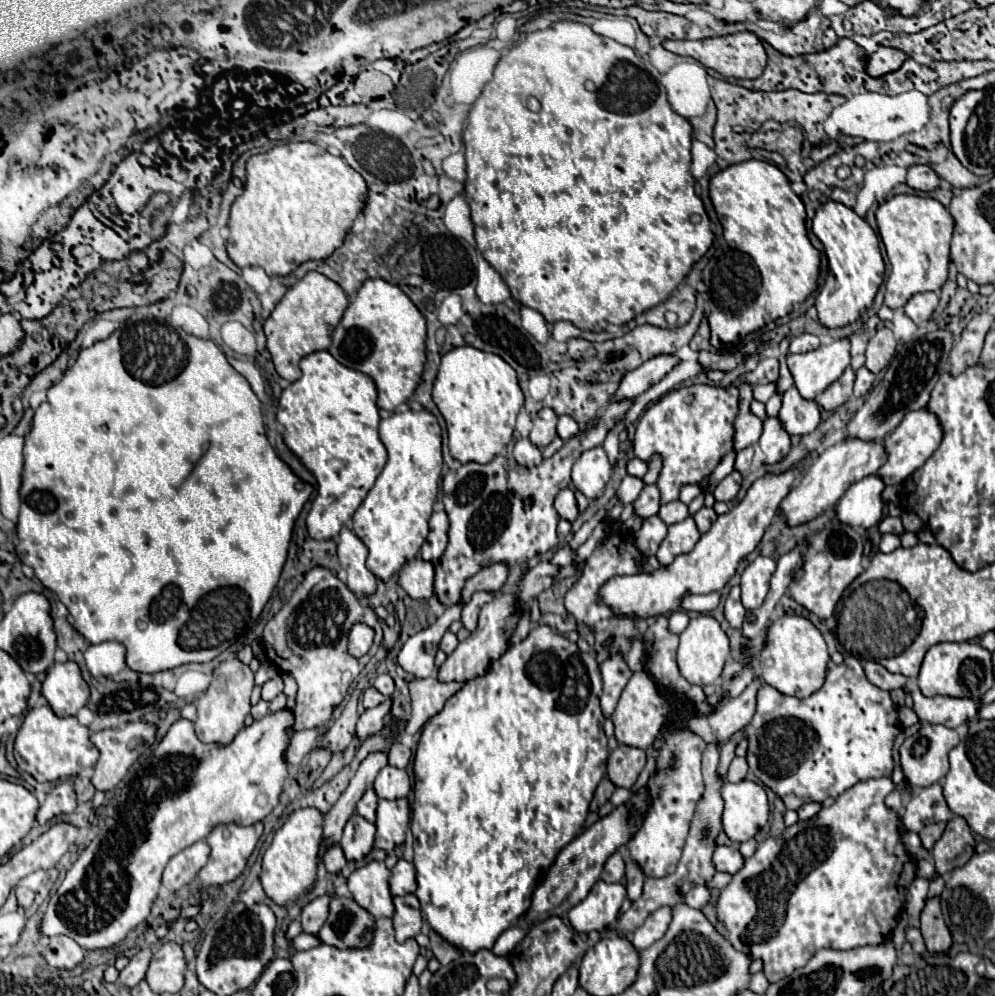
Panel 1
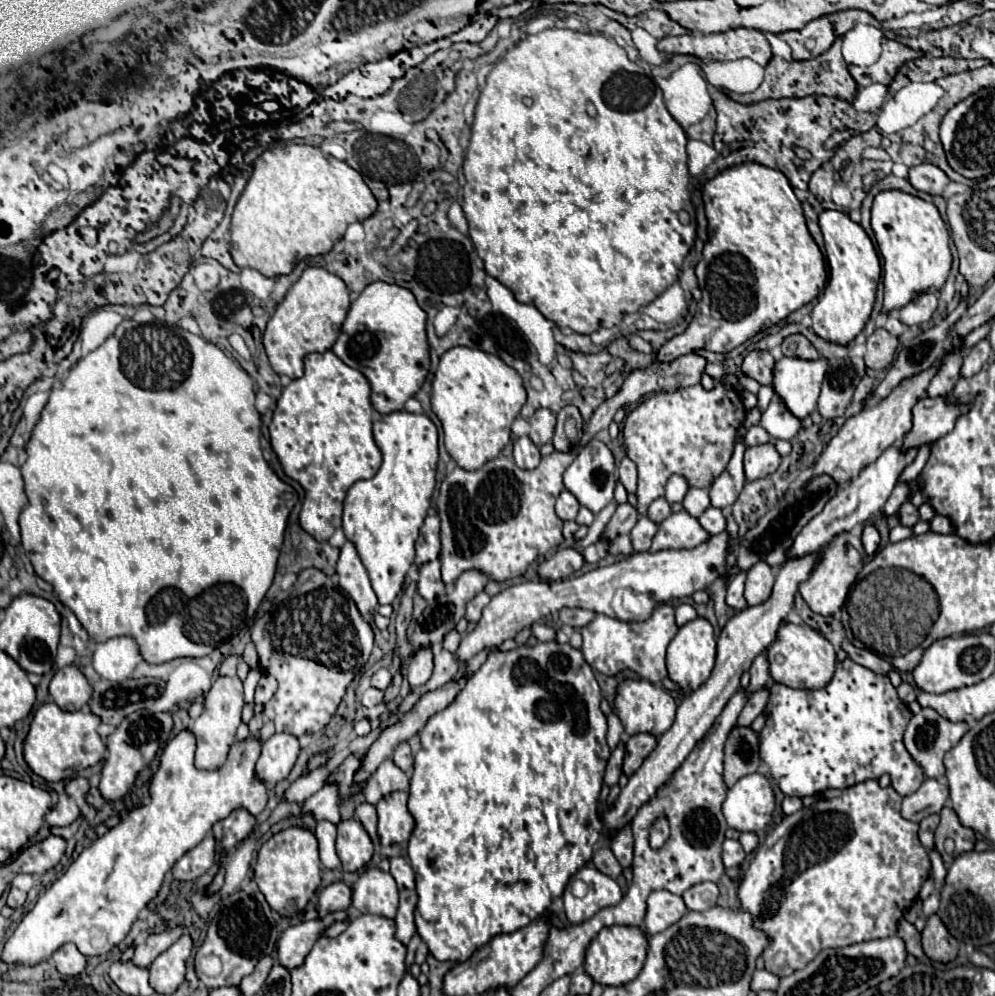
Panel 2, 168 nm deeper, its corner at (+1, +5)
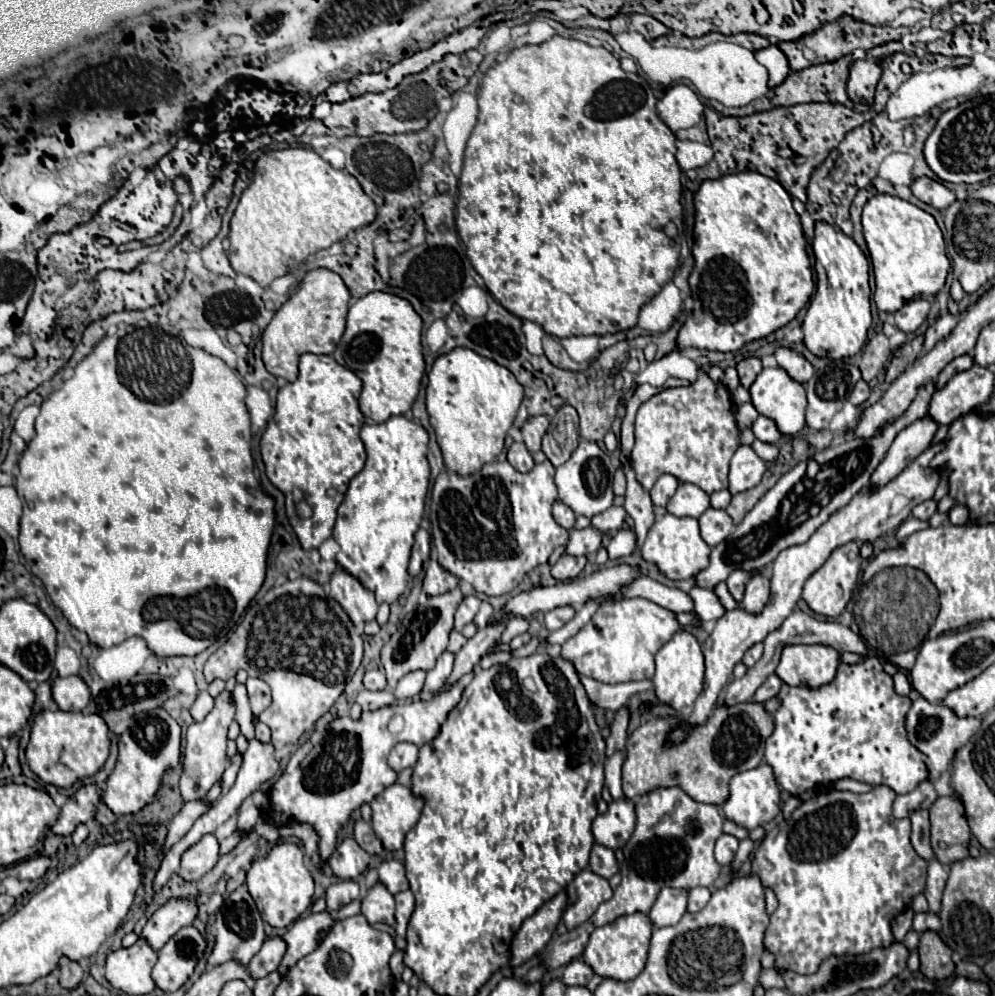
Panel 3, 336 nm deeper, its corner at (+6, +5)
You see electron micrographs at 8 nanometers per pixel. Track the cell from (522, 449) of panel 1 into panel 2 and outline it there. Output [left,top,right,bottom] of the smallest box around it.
[513,436,541,470]

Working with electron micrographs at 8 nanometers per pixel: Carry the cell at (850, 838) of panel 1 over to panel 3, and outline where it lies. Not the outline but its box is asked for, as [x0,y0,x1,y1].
[752,786,928,974]

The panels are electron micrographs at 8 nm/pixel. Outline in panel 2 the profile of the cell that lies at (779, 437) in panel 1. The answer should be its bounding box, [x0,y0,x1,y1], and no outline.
[743,444,781,480]

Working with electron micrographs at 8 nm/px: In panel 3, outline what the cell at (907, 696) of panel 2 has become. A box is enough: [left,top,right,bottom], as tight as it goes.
[894,670,910,696]

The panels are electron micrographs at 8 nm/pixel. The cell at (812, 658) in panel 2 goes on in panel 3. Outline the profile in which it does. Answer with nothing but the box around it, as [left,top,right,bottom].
[776,644,840,688]

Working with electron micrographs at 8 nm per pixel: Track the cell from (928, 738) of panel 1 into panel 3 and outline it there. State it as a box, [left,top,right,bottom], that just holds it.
[906,698,978,782]

